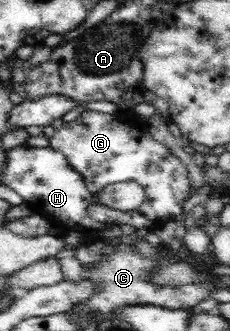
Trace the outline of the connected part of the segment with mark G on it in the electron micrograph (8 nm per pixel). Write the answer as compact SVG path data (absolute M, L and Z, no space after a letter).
M132 108L113 114L87 110L75 121L64 122L49 139L50 148L62 153L74 172L82 176L89 193L96 195L106 185L120 181L134 181L145 192L145 199L134 211L122 212L104 205L88 206L87 215L104 225L126 225L143 233L156 231L182 213L182 204L188 200L187 171L180 161L148 132L147 119L138 118Z

